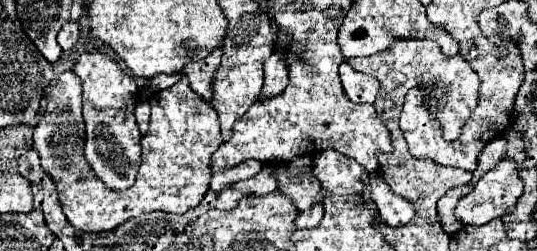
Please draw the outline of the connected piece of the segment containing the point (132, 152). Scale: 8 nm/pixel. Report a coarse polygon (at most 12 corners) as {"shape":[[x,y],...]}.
{"shape":[[82,53],[86,159],[116,191],[134,185],[136,81]]}

